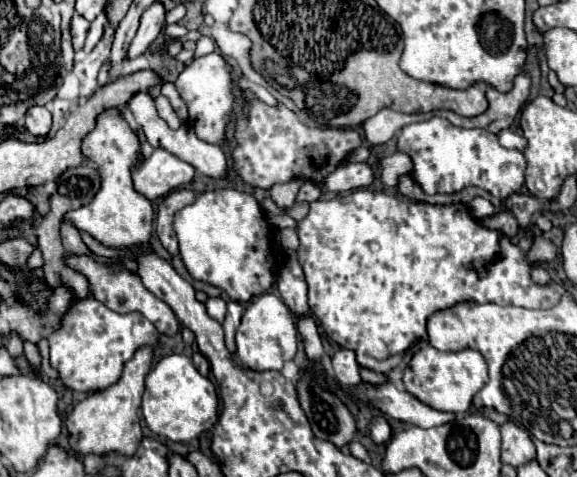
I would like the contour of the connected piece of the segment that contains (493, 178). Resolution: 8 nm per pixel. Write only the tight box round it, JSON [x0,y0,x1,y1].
[397,117,523,201]

